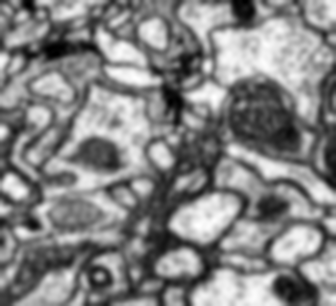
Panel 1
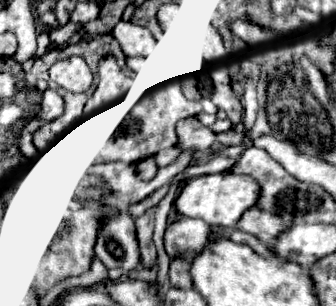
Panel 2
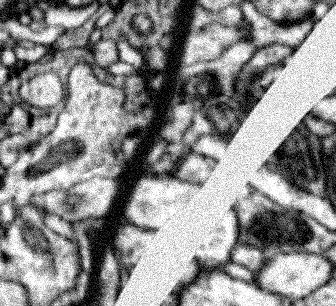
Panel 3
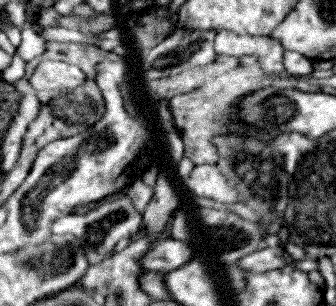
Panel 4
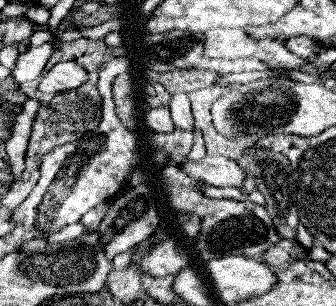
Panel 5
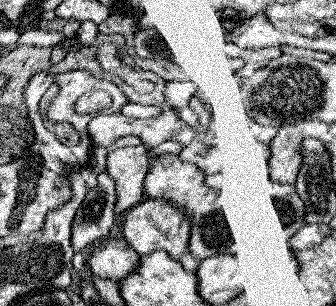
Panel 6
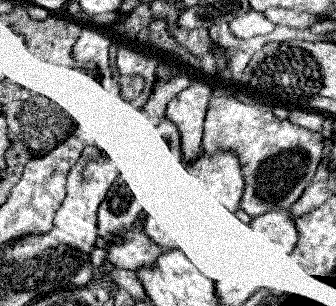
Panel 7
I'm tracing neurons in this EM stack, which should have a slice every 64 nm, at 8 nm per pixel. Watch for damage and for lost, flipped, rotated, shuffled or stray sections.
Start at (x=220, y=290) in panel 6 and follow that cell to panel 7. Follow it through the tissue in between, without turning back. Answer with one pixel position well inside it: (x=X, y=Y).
(x=274, y=235)

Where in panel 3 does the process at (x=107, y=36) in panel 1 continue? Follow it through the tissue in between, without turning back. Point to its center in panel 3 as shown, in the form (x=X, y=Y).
(x=105, y=53)

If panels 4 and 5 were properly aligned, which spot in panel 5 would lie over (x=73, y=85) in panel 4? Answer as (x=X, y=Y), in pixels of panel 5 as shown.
(x=80, y=86)

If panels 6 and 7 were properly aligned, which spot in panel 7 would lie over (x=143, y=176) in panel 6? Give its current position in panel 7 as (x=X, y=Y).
(x=203, y=122)

